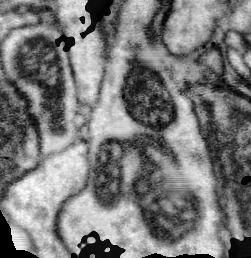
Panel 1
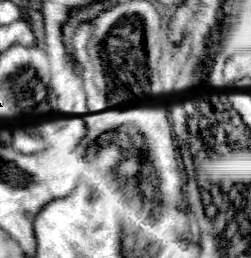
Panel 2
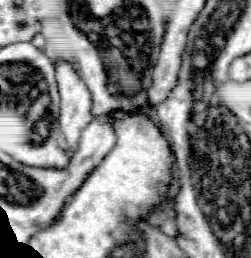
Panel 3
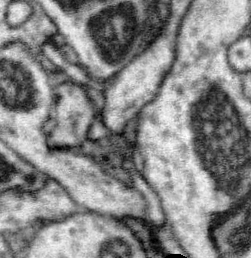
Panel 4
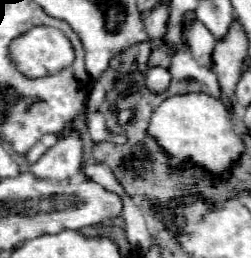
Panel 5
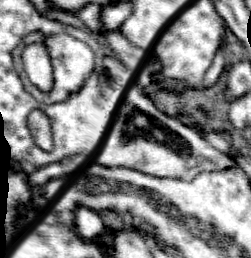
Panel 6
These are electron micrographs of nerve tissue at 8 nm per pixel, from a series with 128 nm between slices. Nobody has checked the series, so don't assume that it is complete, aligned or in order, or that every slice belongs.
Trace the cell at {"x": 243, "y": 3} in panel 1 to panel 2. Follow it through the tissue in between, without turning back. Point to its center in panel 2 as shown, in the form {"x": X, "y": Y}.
{"x": 247, "y": 64}

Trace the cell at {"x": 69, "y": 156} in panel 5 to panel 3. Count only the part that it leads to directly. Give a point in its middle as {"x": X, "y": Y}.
{"x": 75, "y": 105}

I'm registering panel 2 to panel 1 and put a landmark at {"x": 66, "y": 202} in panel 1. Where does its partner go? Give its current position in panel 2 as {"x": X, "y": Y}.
{"x": 54, "y": 204}

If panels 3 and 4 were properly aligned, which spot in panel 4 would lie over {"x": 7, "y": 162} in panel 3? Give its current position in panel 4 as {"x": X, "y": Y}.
{"x": 7, "y": 152}

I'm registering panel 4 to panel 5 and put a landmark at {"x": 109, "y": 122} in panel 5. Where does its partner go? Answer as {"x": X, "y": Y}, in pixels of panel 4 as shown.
{"x": 106, "y": 107}

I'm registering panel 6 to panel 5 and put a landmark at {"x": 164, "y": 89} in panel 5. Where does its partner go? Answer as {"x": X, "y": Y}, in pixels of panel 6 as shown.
{"x": 159, "y": 70}

